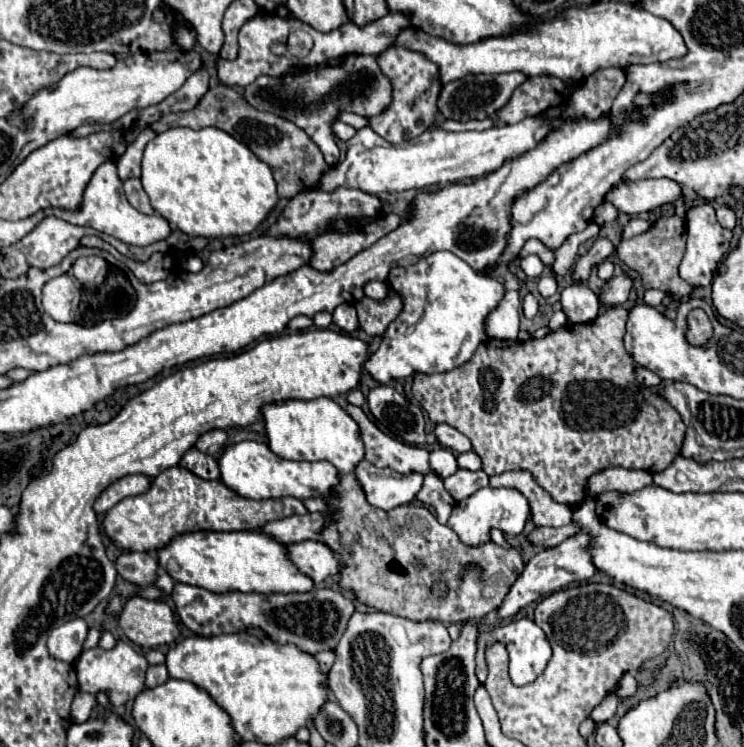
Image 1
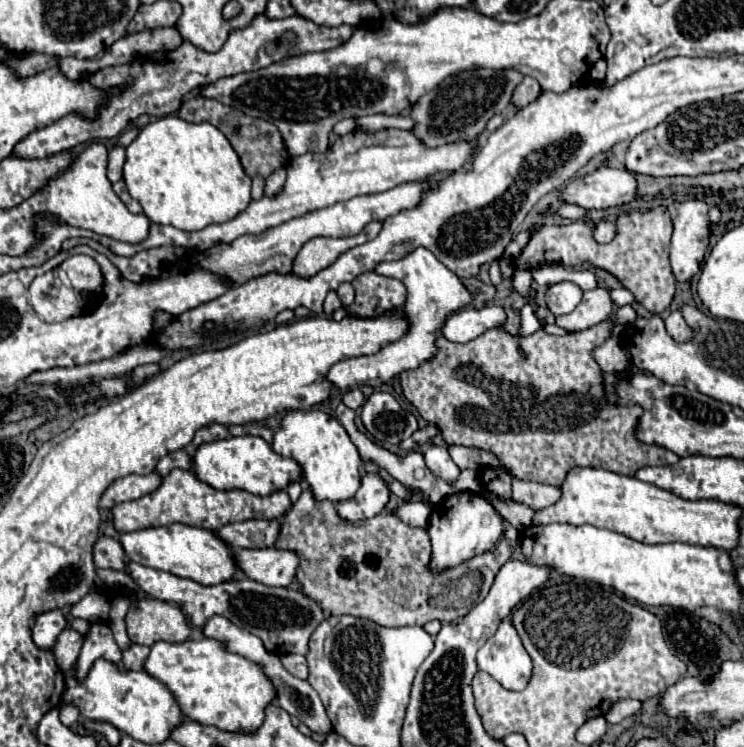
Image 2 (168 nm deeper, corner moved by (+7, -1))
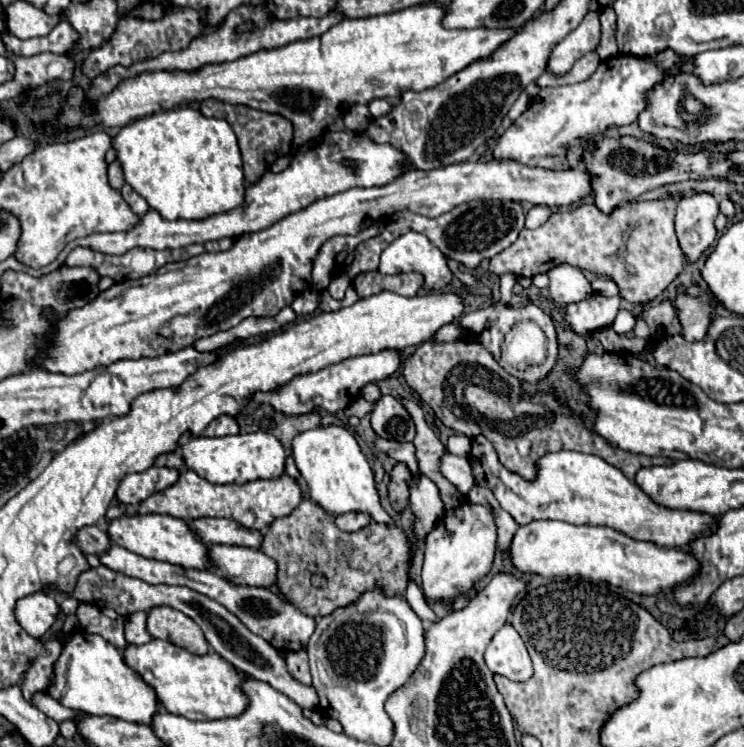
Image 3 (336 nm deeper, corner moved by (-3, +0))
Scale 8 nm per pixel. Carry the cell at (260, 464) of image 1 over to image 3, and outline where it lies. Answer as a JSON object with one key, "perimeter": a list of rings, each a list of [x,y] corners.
{"perimeter":[[[264,431],[258,433],[238,433],[230,437],[182,437],[180,451],[184,455],[186,467],[196,471],[210,483],[248,483],[254,479],[276,479],[284,475],[286,469],[286,449],[282,443]]]}

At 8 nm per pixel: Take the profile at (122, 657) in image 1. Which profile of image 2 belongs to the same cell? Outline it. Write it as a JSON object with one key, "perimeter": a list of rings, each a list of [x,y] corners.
{"perimeter":[[[108,622],[90,624],[90,630],[84,636],[84,644],[82,644],[82,650],[80,650],[80,656],[76,662],[78,678],[84,678],[86,672],[90,670],[90,666],[94,664],[94,660],[98,660],[98,658],[106,658],[114,664],[118,664],[122,660],[122,650],[114,642]]]}

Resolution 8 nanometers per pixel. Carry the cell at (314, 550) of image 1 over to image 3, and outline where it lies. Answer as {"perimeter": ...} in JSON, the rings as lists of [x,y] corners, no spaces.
{"perimeter":[[[212,545],[210,555],[214,571],[236,585],[272,587],[278,581],[278,563],[260,549]]]}

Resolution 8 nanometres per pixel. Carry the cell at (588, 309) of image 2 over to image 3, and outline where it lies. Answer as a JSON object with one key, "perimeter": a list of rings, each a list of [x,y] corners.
{"perimeter":[[[592,293],[588,299],[566,307],[566,321],[578,335],[588,335],[590,331],[610,327],[618,309],[620,297],[604,297],[600,293]]]}

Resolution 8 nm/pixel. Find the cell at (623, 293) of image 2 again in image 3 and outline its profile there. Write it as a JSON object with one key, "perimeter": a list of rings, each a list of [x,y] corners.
{"perimeter":[[[620,309],[620,311],[618,311],[618,315],[616,315],[616,319],[614,319],[614,323],[612,323],[612,329],[614,329],[618,335],[630,333],[630,331],[634,329],[636,321],[637,318],[632,315],[630,311]]]}

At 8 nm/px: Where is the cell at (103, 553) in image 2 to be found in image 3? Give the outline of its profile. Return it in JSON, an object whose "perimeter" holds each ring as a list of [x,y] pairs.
{"perimeter":[[[92,525],[92,527],[84,527],[84,531],[80,531],[80,535],[76,535],[76,539],[80,539],[80,547],[84,547],[84,553],[90,555],[104,555],[112,541],[108,537],[108,533],[102,529],[102,525]]]}

